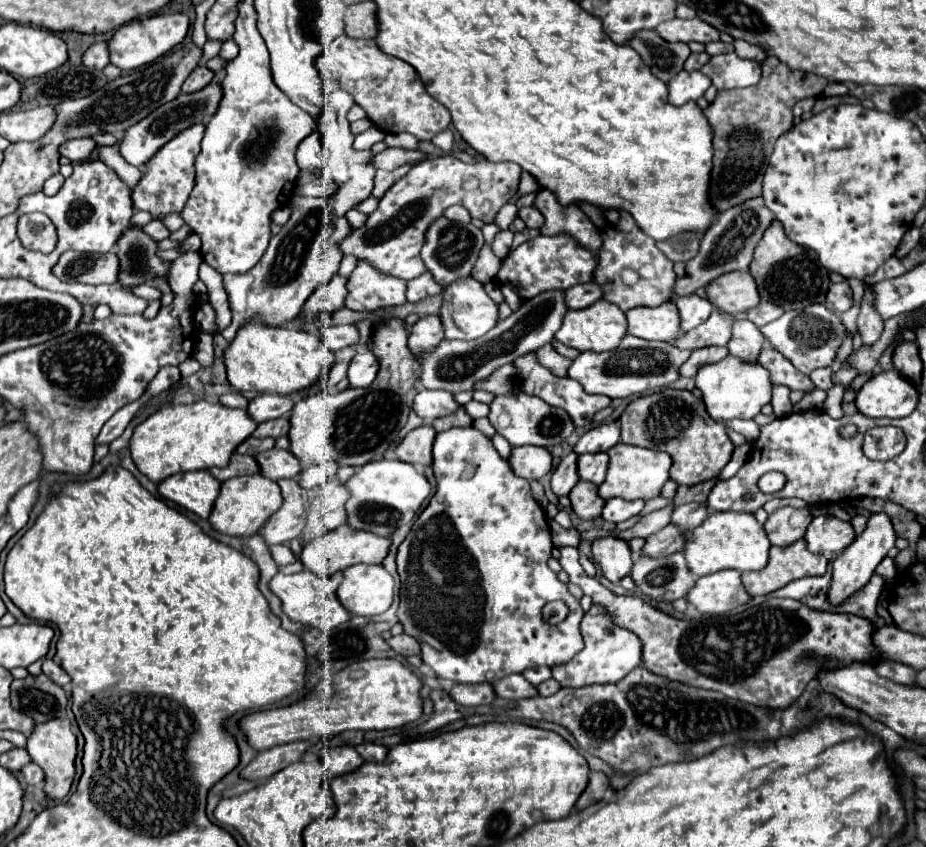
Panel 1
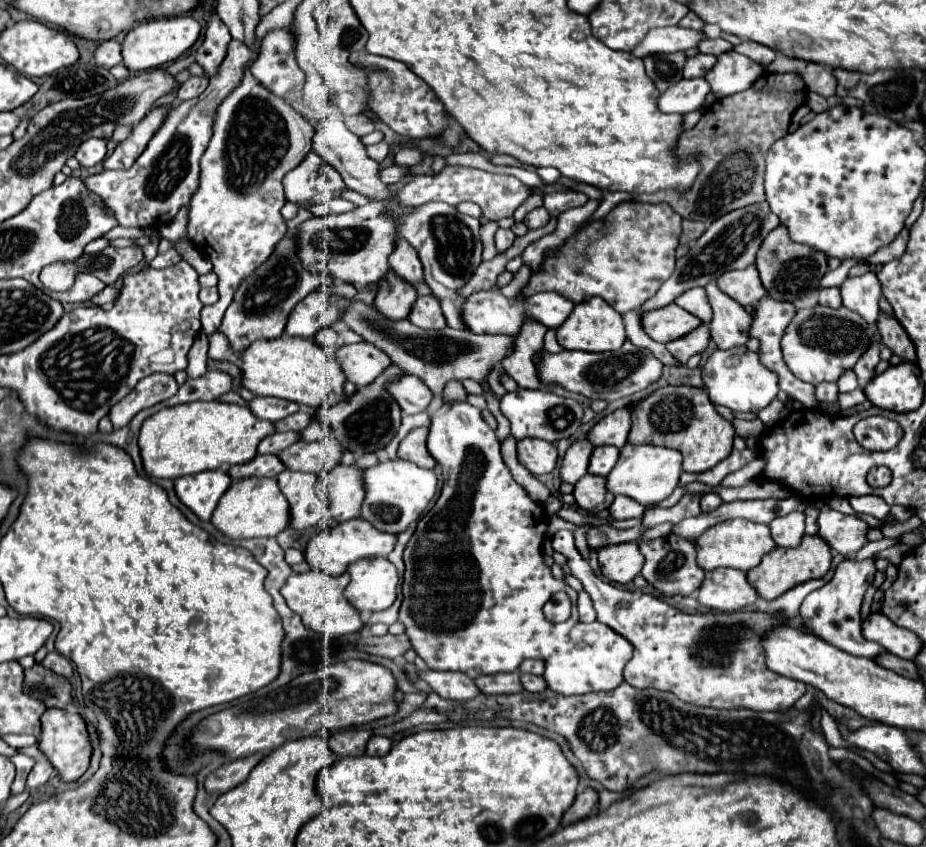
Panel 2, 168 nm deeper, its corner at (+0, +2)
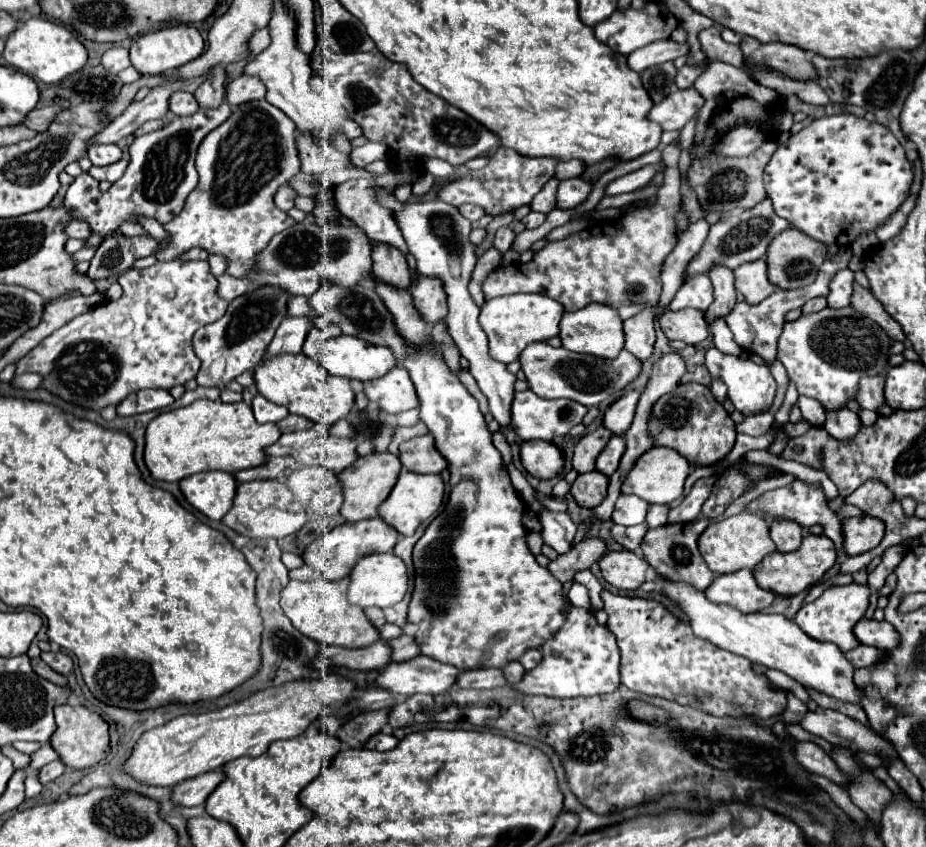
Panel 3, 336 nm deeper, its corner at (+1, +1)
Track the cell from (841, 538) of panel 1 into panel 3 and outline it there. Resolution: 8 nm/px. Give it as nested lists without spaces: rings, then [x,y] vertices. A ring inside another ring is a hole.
[[[851,517],[843,519],[845,551],[849,555],[861,555],[877,547],[885,535],[885,523],[877,517]]]

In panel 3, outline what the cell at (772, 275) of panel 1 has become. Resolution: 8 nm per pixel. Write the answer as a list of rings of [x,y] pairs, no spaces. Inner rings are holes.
[[[787,229],[779,233],[779,239],[771,241],[771,247],[767,251],[767,265],[769,265],[769,277],[771,283],[779,289],[793,289],[793,287],[805,287],[815,281],[815,275],[827,255],[827,247],[809,235],[805,235],[799,229]]]

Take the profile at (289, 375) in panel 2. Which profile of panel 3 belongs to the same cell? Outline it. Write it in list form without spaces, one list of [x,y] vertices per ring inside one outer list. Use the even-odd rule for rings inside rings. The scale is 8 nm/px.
[[[279,355],[277,359],[263,359],[255,369],[255,383],[263,397],[283,405],[293,415],[301,415],[313,423],[333,427],[339,419],[347,417],[355,403],[355,393],[351,389],[351,379],[333,377],[319,367],[317,361],[299,355]]]

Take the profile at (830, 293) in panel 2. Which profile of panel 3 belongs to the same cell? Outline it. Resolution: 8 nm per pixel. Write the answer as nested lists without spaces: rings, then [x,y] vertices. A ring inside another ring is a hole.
[[[815,297],[815,299],[809,299],[809,301],[801,307],[801,311],[803,311],[803,313],[815,313],[815,311],[825,309],[825,307],[827,307],[827,299],[825,299],[825,297]]]

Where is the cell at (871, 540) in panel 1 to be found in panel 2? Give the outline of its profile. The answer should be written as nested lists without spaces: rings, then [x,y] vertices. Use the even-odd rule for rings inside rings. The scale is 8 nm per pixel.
[[[846,558],[838,564],[832,580],[828,584],[824,584],[820,590],[814,590],[812,594],[808,594],[808,598],[804,600],[804,606],[800,608],[800,616],[802,616],[802,624],[816,636],[820,636],[822,640],[838,646],[840,650],[860,656],[860,658],[868,658],[868,660],[876,660],[882,652],[884,646],[880,646],[878,642],[870,642],[864,640],[862,632],[860,632],[860,604],[864,598],[866,588],[872,584],[874,574],[876,574],[876,566],[874,566],[876,558],[866,558],[866,560],[852,560]]]

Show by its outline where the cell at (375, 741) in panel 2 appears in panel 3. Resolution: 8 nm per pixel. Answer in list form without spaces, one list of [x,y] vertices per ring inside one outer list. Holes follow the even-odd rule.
[[[375,733],[375,735],[365,743],[365,747],[367,747],[367,749],[375,749],[375,751],[389,751],[389,749],[393,749],[397,743],[399,743],[399,739],[397,739],[395,735]]]

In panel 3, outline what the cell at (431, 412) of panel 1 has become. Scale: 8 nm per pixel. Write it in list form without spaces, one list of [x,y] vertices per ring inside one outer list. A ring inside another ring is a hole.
[[[393,367],[387,375],[365,381],[363,393],[383,413],[389,413],[389,415],[413,409],[419,403],[411,377],[407,375],[407,369],[403,367]]]

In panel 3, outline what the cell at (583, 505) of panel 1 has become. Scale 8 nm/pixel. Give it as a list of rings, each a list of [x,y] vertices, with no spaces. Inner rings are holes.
[[[591,471],[591,473],[579,475],[575,479],[575,483],[571,485],[571,495],[581,507],[591,509],[605,499],[607,483],[609,483],[609,479],[603,473]]]

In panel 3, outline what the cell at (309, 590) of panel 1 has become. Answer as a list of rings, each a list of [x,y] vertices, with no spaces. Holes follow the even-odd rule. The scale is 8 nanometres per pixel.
[[[349,577],[341,581],[327,581],[327,579],[313,579],[313,581],[289,581],[289,585],[281,591],[281,609],[291,619],[293,627],[315,639],[323,645],[337,645],[345,649],[359,649],[369,647],[379,641],[379,629],[367,619],[361,607],[351,605],[347,601],[347,587]]]

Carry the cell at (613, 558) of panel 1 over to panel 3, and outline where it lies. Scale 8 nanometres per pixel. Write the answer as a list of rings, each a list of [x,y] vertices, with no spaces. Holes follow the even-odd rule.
[[[609,551],[599,559],[603,579],[623,591],[633,591],[641,587],[647,579],[647,561],[631,551]]]

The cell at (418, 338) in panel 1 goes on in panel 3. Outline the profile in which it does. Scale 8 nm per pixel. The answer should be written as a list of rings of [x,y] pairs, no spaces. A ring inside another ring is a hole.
[[[419,275],[409,291],[415,299],[417,311],[429,325],[435,325],[437,321],[447,317],[447,293],[441,279]]]

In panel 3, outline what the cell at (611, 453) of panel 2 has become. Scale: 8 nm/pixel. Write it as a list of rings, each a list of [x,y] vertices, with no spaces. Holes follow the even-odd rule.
[[[613,435],[611,441],[607,443],[607,447],[599,453],[597,457],[597,471],[601,471],[603,475],[613,475],[617,465],[619,465],[619,459],[625,451],[625,439],[623,435]]]

